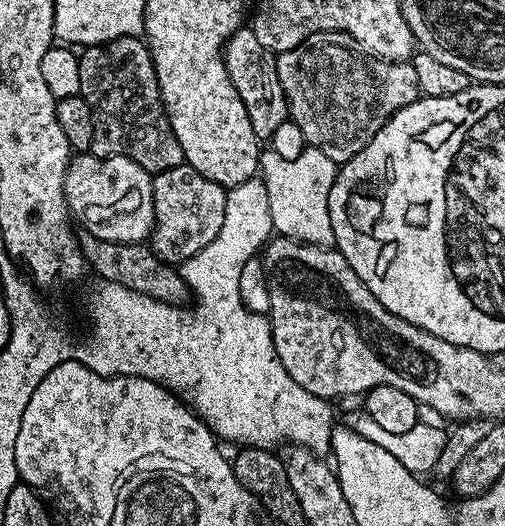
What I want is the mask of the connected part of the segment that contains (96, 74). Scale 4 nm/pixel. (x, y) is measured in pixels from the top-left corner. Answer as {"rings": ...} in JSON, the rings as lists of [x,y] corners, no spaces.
{"rings":[[[140,37],[116,38],[80,51],[79,88],[93,110],[95,132],[91,152],[96,158],[123,156],[135,160],[150,176],[167,172],[185,162],[161,102],[149,47]]]}

